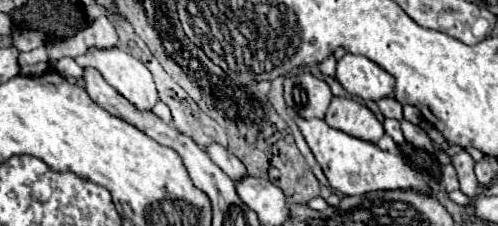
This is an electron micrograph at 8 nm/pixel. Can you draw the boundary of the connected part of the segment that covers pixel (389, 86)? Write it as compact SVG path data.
M346 53L336 63L336 79L354 97L378 101L394 91L394 77L362 55Z

